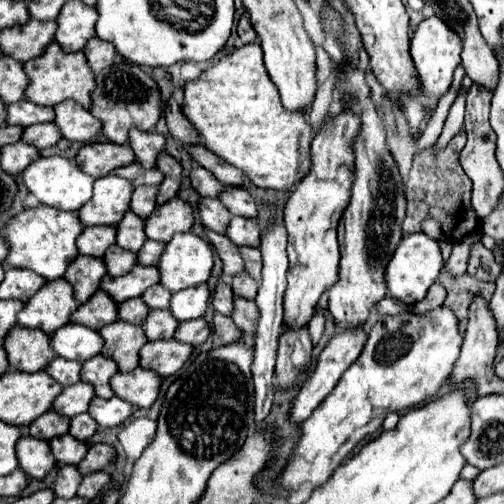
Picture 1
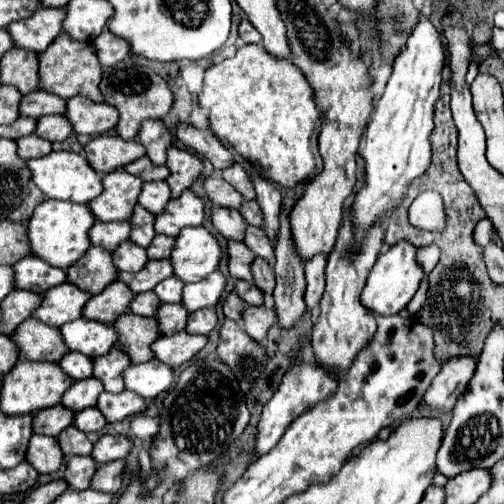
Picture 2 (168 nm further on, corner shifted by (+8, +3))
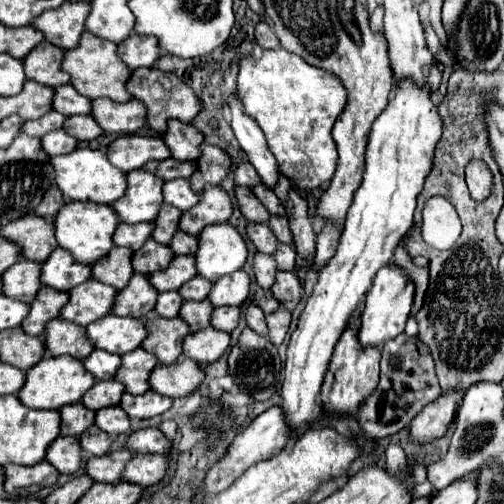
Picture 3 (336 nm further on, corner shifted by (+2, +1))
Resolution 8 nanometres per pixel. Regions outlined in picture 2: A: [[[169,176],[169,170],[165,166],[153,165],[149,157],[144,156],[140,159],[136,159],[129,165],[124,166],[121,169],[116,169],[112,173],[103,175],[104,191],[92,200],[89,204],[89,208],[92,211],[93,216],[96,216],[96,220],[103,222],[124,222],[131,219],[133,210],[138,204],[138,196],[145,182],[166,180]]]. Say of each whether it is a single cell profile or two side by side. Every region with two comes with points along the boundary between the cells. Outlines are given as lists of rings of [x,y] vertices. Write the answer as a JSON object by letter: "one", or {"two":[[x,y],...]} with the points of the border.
{"A":{"two":[[122,168],[132,174],[136,174],[144,182]]}}

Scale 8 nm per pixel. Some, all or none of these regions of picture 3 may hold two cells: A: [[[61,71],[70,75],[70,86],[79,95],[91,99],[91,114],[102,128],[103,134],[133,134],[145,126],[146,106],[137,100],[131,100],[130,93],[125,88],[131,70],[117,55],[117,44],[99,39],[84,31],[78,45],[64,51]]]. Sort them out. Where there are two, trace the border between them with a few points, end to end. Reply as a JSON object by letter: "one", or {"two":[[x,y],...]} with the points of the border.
{"A":{"two":[[92,100],[96,97],[107,97],[118,102],[130,100]]}}

